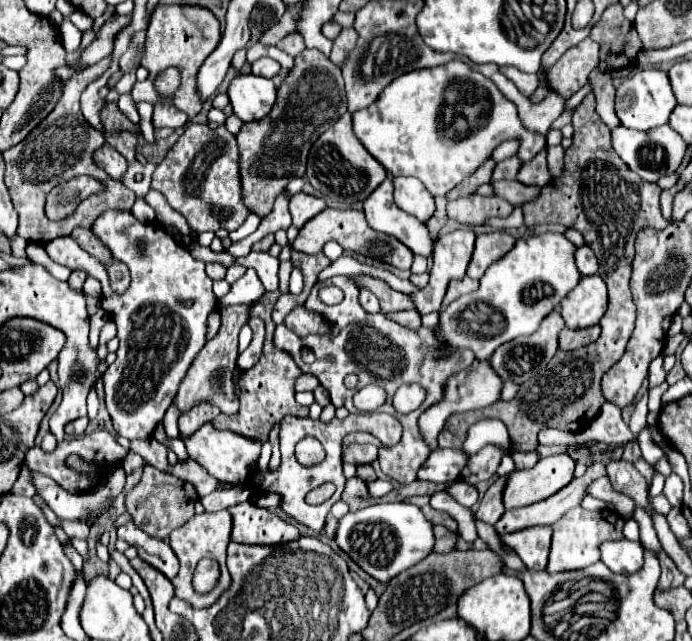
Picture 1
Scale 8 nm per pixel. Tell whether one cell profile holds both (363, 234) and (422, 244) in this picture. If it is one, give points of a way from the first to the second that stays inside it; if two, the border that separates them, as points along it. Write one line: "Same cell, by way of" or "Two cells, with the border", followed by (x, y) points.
Two cells, with the border (364, 212), (366, 222), (372, 230), (392, 235), (402, 242), (404, 246), (412, 250), (415, 255)

